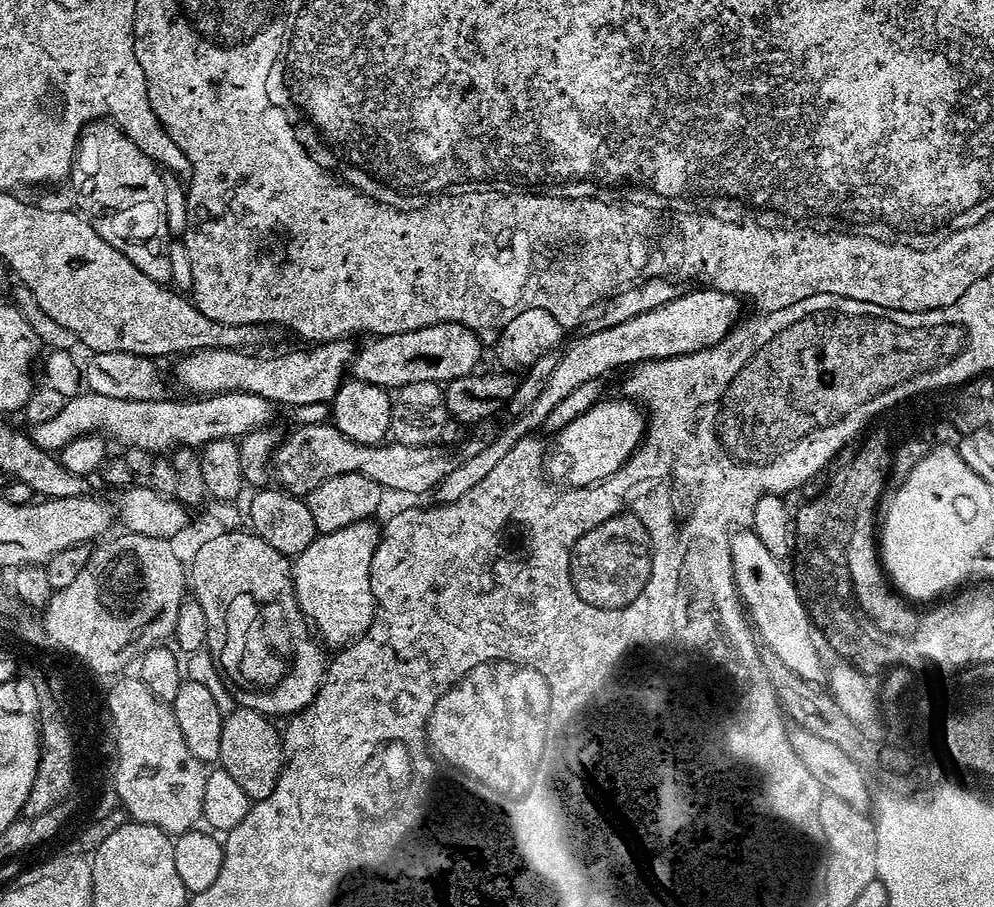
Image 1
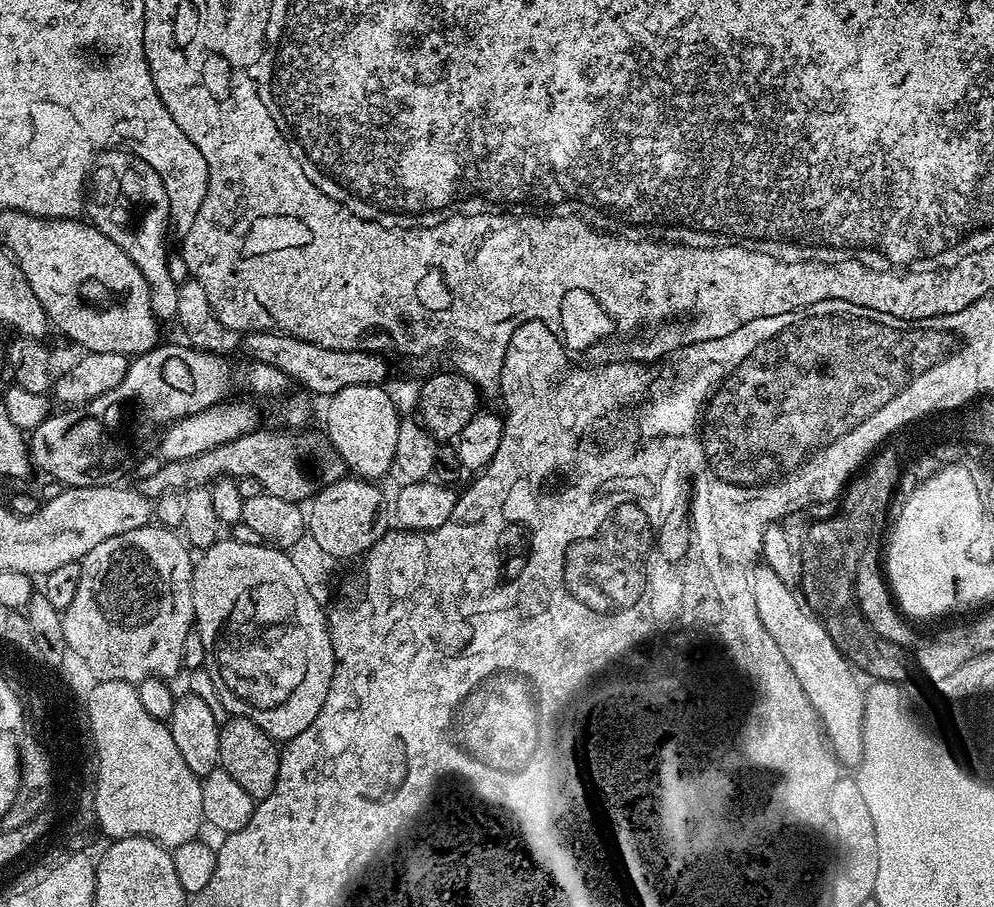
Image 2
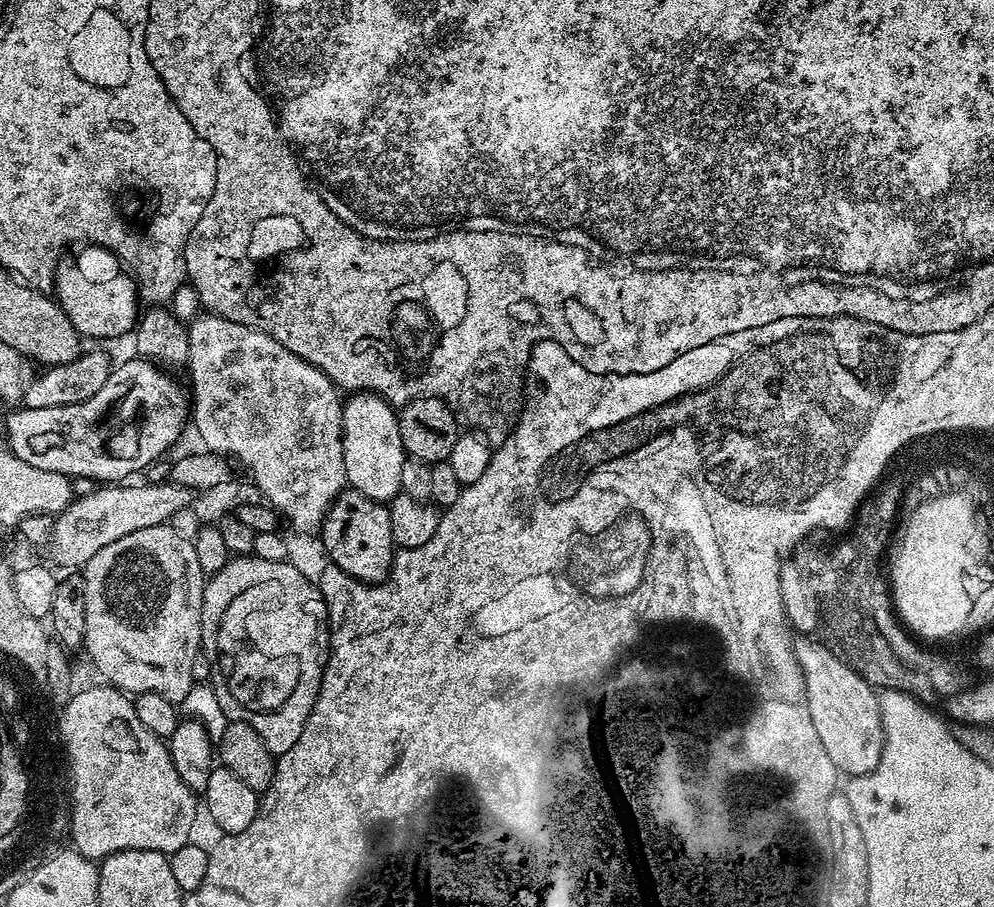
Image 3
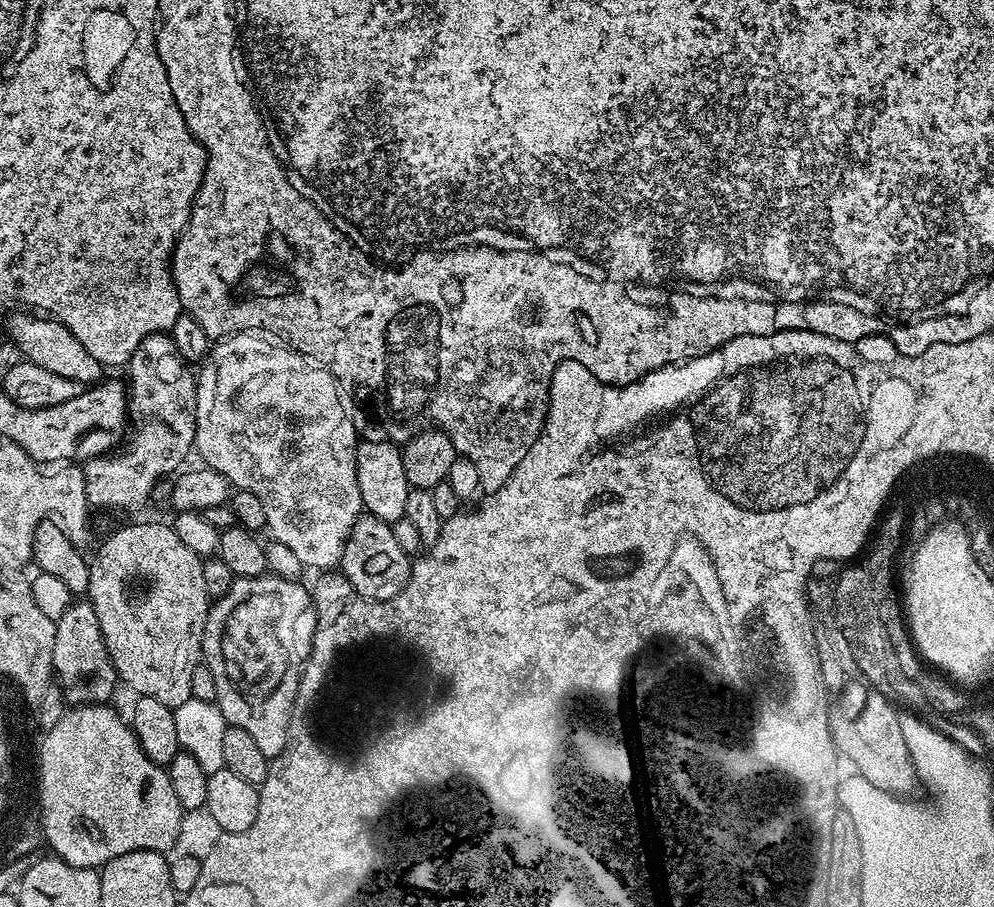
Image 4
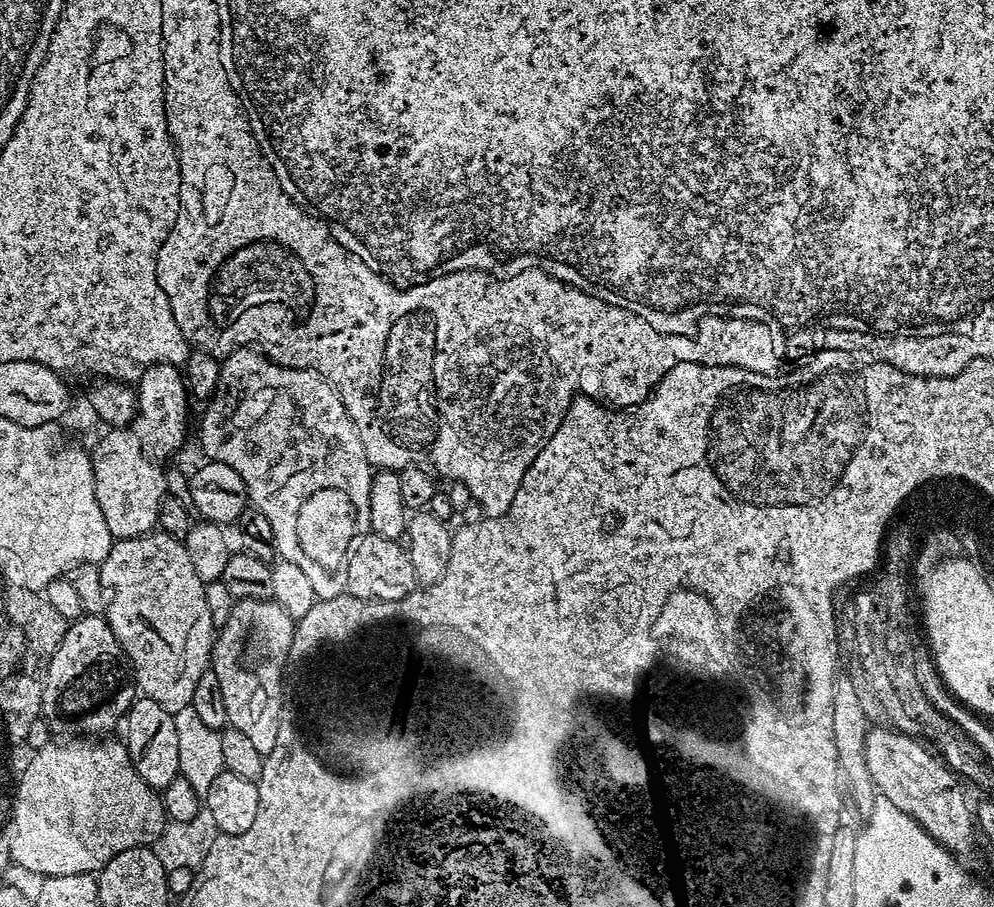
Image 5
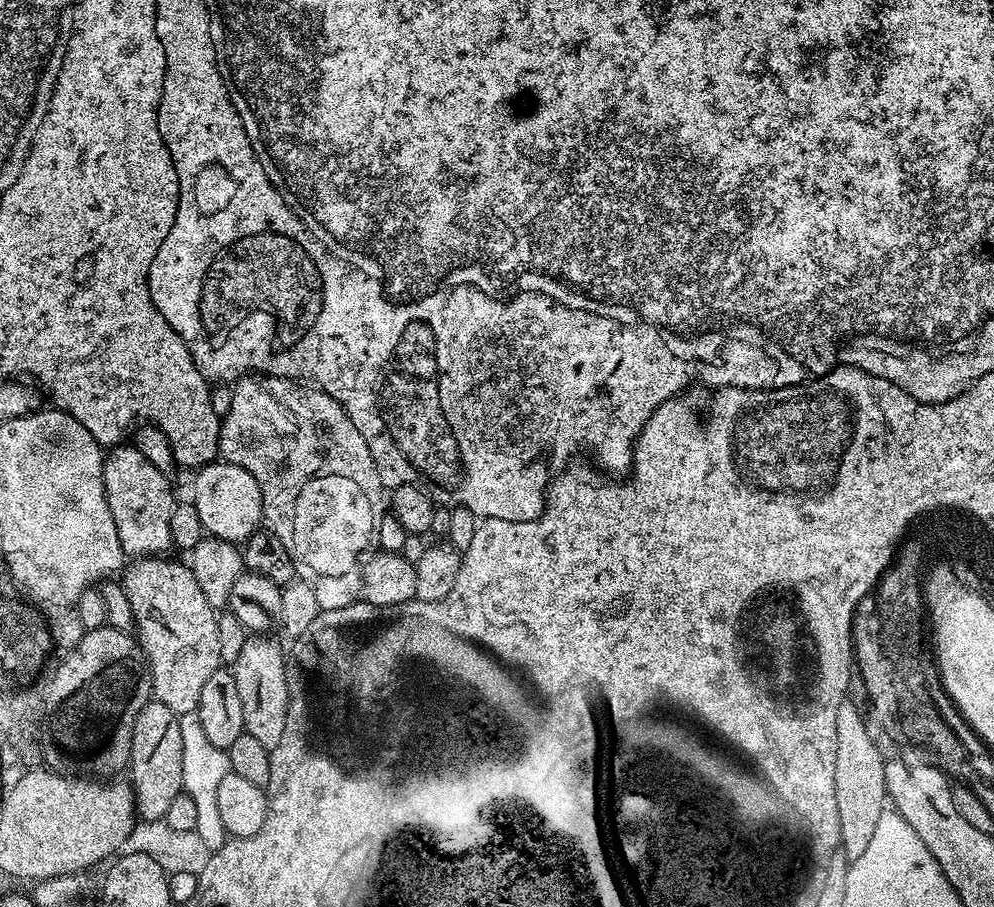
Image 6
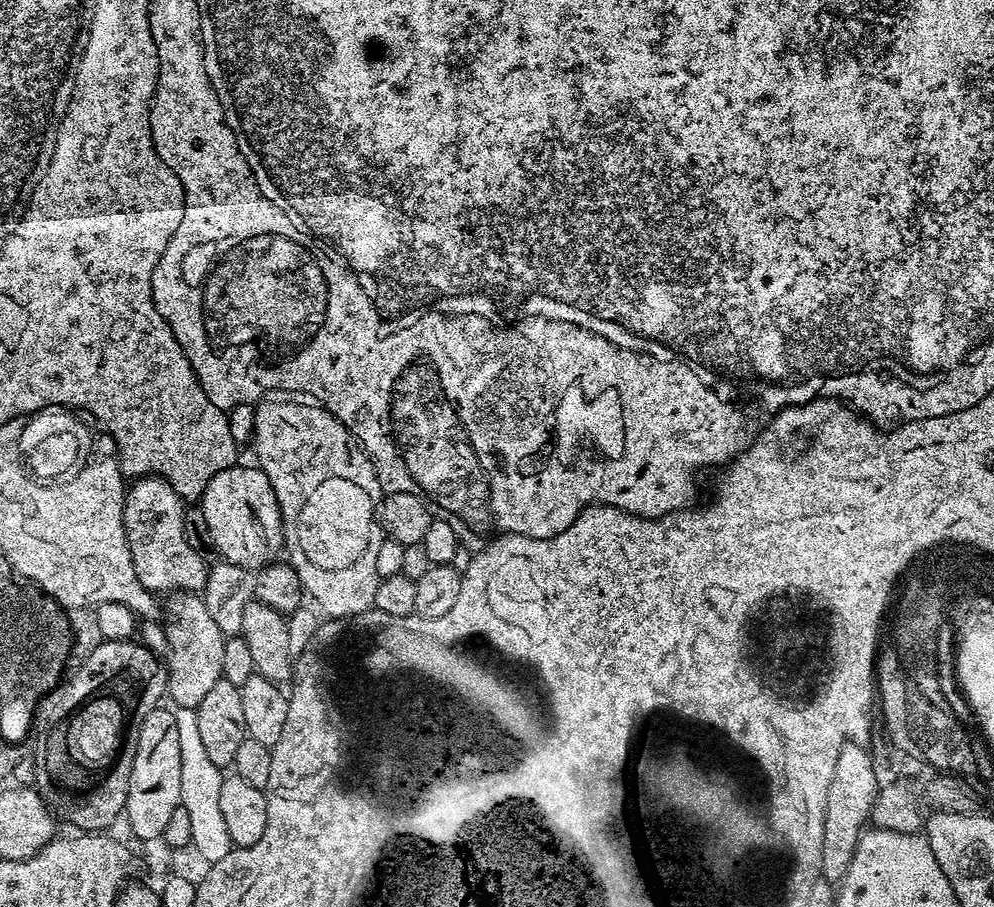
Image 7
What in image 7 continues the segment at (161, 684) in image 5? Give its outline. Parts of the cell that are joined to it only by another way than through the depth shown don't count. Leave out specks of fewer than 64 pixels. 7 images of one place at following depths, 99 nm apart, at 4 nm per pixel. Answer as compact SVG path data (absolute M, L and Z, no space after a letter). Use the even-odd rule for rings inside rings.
M177 590L167 600L168 620L163 621L170 650L166 657L166 692L170 700L172 696L173 705L197 709L202 698L223 677L222 658L226 637L222 630L218 630L218 622L210 618L210 610L206 610L203 599L197 593Z

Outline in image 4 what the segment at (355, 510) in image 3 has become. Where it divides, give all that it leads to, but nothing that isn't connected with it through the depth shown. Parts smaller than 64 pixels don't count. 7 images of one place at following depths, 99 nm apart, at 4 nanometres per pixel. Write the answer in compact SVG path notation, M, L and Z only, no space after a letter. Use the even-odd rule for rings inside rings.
M362 514L346 538L338 568L359 596L364 596L367 600L389 600L406 586L408 575L412 573L412 560L398 546L391 524Z

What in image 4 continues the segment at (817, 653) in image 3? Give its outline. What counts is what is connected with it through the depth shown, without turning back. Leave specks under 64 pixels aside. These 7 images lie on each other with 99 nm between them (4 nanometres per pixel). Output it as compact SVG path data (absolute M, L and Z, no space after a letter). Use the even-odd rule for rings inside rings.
M860 682L854 684L843 693L844 698L837 704L835 701L830 708L836 750L847 763L849 760L856 767L853 769L864 776L866 782L874 782L874 786L895 792L901 798L907 797L918 785L918 777L900 725L901 713L897 705L882 693L869 690Z

